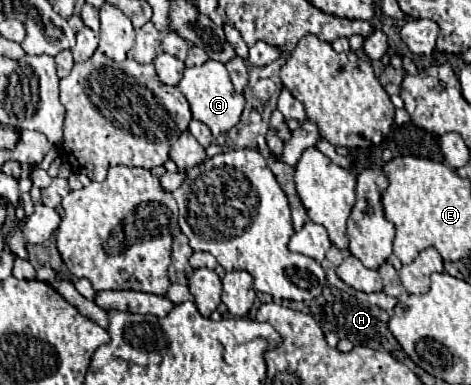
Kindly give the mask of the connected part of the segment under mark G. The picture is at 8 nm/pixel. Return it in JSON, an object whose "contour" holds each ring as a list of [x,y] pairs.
{"contour":[[[207,60],[201,66],[185,68],[183,78],[177,84],[177,88],[185,94],[189,106],[191,106],[193,118],[207,124],[211,128],[213,136],[219,136],[221,132],[231,130],[239,122],[241,112],[245,108],[245,96],[235,92],[235,86],[233,86],[233,82],[229,78],[229,72],[227,72],[225,64],[215,62],[215,60]]]}

